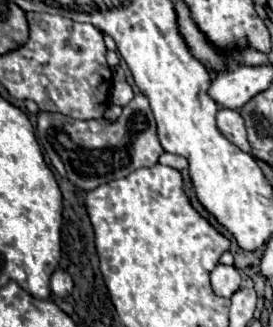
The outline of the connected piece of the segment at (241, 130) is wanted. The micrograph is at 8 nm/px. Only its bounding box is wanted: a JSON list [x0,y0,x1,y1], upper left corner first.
[216,109,250,153]

